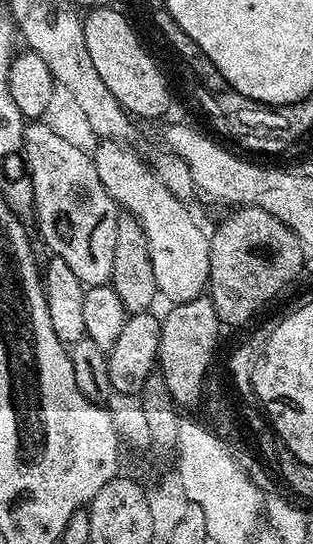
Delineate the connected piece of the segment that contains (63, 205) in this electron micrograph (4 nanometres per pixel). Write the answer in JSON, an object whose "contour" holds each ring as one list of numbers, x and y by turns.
{"contour":[[41,119,26,124,23,147,25,167,33,184,35,225,41,228,48,252,61,257,86,287,110,284,119,206,107,195,92,156,55,135]]}

